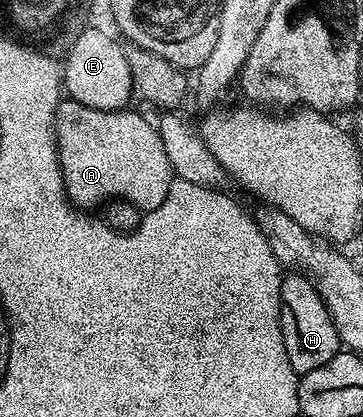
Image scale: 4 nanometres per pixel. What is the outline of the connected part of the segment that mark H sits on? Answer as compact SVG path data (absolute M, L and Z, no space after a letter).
M297 272L286 273L281 279L281 331L289 363L299 376L311 372L311 368L319 368L319 364L327 364L342 349L335 324L319 292L308 278Z

